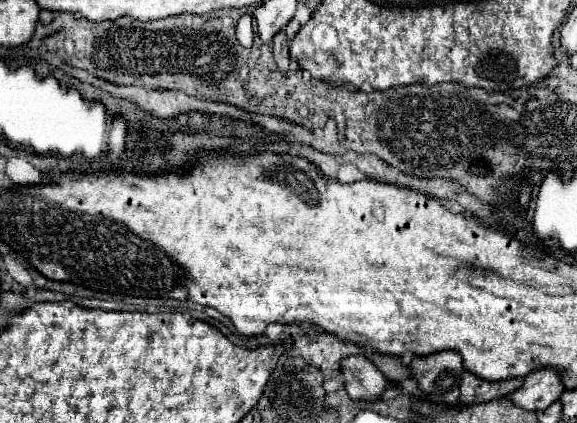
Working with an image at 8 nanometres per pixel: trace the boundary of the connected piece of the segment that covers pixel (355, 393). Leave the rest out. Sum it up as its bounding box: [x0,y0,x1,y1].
[342,355,386,401]

